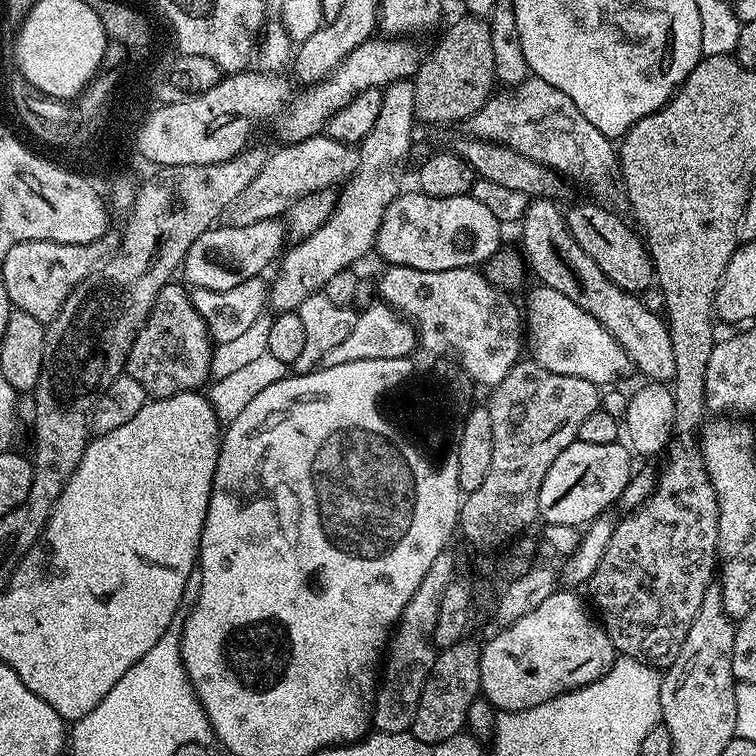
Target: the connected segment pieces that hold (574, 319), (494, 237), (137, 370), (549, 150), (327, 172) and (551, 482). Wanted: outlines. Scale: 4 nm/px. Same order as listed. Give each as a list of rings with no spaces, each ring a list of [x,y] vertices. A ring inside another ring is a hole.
[[[541,284],[535,287],[524,301],[524,325],[526,346],[536,364],[554,374],[584,378],[599,388],[633,373],[627,353],[601,322],[558,290]]]
[[[419,190],[411,191],[401,191],[394,198],[376,235],[374,252],[385,260],[385,265],[410,266],[427,272],[476,268],[501,251],[502,226],[498,218],[472,195],[434,198]]]
[[[170,282],[159,291],[125,364],[125,373],[153,399],[197,391],[211,377],[214,344],[208,335],[208,323],[192,304],[187,287],[176,283]]]
[[[527,78],[511,90],[497,91],[478,111],[463,121],[469,137],[504,144],[518,150],[526,158],[552,168],[565,181],[584,184],[596,196],[608,196],[617,191],[614,177],[618,172],[618,152],[613,141],[598,126],[593,126],[582,110],[550,82]],[[504,91],[504,92],[500,92]],[[612,176],[613,180],[612,181]]]
[[[327,134],[311,136],[297,144],[284,144],[268,157],[266,166],[258,170],[258,176],[230,202],[223,219],[234,226],[250,226],[250,222],[262,222],[283,217],[288,207],[306,194],[333,189],[339,182],[347,181],[355,172],[360,153],[351,144],[343,144]]]
[[[577,440],[575,444],[566,446],[558,458],[554,458],[554,466],[546,470],[546,478],[542,482],[543,496],[560,496],[560,488],[574,488],[574,496],[594,496],[600,498],[611,509],[614,502],[626,490],[629,480],[634,475],[632,468],[634,456],[623,443],[617,442],[606,446],[594,446],[590,442]]]

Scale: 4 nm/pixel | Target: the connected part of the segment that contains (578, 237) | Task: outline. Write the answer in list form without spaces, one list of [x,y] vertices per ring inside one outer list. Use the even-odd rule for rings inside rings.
[[[580,204],[565,211],[565,220],[571,236],[608,279],[626,292],[640,294],[654,282],[655,268],[647,245],[640,234],[616,214],[592,204]]]

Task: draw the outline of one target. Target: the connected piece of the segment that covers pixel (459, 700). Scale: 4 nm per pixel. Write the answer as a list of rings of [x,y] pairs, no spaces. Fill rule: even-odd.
[[[471,639],[459,640],[449,648],[439,649],[436,661],[426,678],[418,710],[414,714],[411,734],[427,744],[441,744],[450,738],[461,735],[466,728],[466,714],[470,702],[481,695],[480,690],[480,649],[481,645],[471,644]]]

